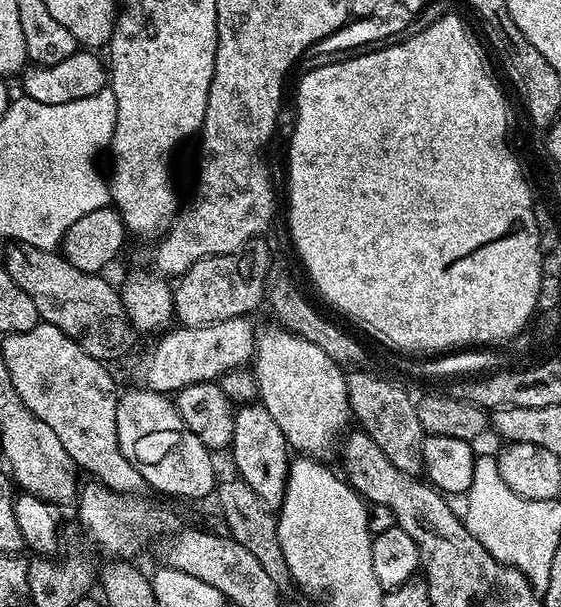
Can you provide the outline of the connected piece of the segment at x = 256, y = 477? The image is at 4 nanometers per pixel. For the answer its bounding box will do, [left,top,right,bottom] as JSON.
[231,403,291,510]

